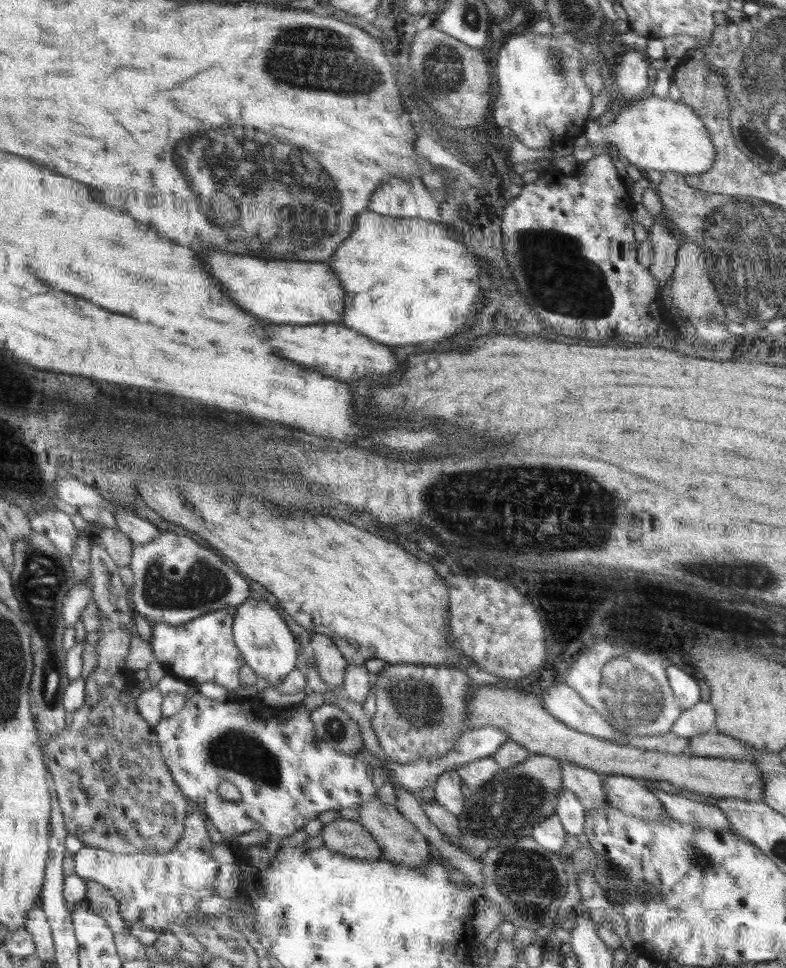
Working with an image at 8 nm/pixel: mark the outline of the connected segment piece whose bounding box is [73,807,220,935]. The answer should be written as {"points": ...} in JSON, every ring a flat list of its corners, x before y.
{"points":[[204,808,190,809,187,812,185,829,179,841,173,846,173,849,163,853,120,854,115,851,84,846,73,854,75,872,84,880,93,880,102,884,102,886,106,886,120,905,120,917,134,929,139,926,149,927,156,931,158,935,165,933,169,930,168,926,173,924,177,924,184,929,184,921,188,921,188,919,192,921,192,915,194,915,194,919,203,920,203,918,206,918,206,915,200,914,196,905,203,898,215,894,214,879,220,864,212,857,213,843,206,829,206,820,208,820,208,816,205,814]]}

